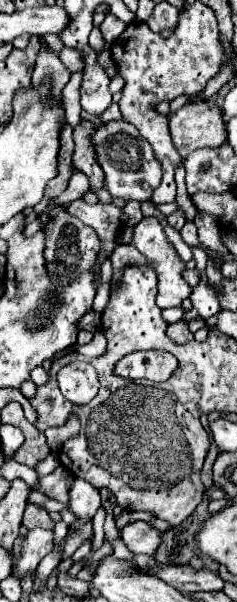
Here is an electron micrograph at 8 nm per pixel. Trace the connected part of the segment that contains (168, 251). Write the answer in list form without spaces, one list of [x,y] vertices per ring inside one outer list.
[[[155,217],[143,219],[143,221],[135,227],[133,245],[139,249],[139,253],[141,253],[143,257],[147,257],[149,267],[151,267],[151,269],[155,271],[155,275],[157,275],[157,305],[159,305],[161,309],[181,305],[181,303],[193,293],[193,287],[183,281],[181,273],[183,273],[183,269],[185,269],[185,263],[181,261],[181,257],[177,255],[177,251],[173,249],[173,245],[167,241],[167,235],[165,235],[165,231],[163,231],[159,219],[155,219]]]

